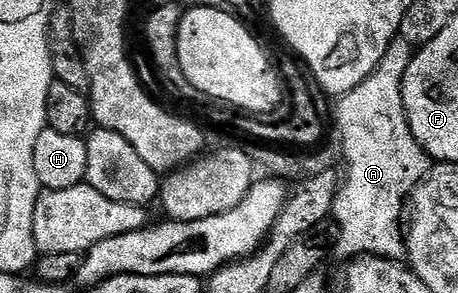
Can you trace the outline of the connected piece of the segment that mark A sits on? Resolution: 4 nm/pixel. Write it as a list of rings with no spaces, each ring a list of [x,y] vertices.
[[[390,40],[387,54],[379,58],[379,66],[355,90],[336,101],[341,152],[349,171],[340,181],[331,213],[337,224],[338,257],[382,256],[385,260],[400,261],[406,255],[403,213],[413,187],[431,167],[431,158],[419,146],[415,134],[411,134],[401,93],[401,80],[407,66],[411,66],[414,51],[414,45],[406,40]]]

